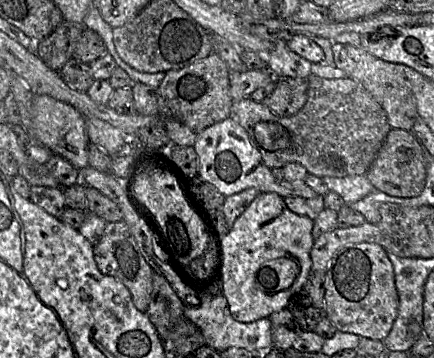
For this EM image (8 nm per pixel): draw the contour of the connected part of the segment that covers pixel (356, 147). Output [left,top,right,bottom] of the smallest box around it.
[230,74,391,178]

